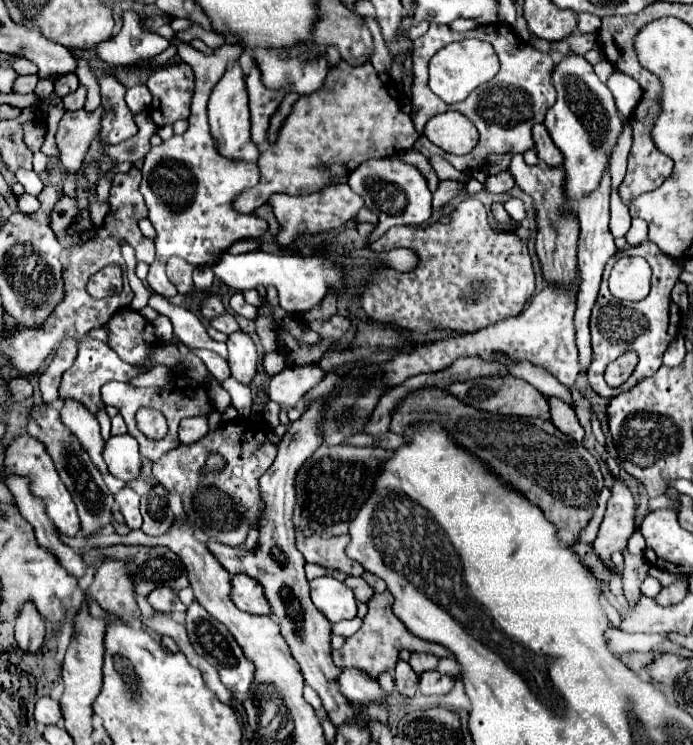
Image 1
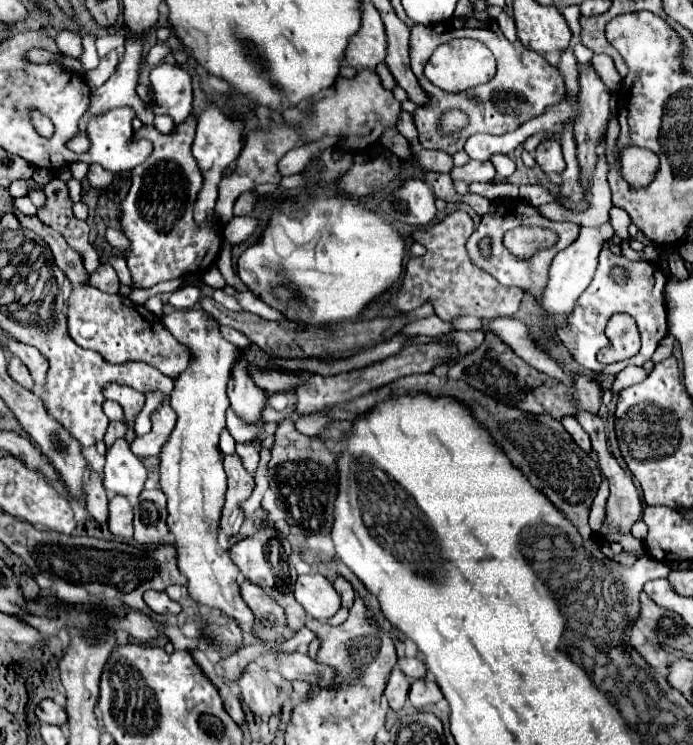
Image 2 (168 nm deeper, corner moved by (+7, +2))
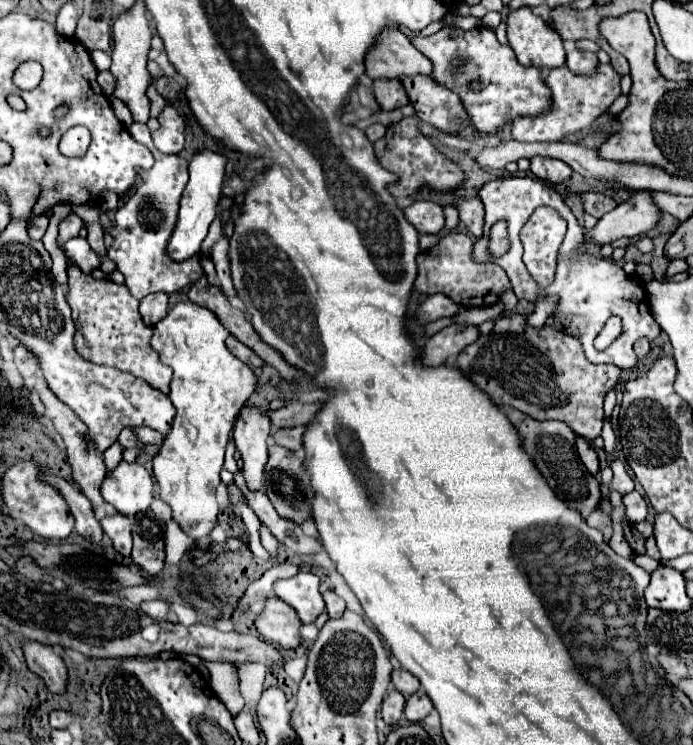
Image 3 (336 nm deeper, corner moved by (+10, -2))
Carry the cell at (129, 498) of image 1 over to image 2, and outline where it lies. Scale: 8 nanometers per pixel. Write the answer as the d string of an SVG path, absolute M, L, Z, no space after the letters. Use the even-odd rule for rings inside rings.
M125 496L109 500L109 530L125 540L133 538L133 508Z

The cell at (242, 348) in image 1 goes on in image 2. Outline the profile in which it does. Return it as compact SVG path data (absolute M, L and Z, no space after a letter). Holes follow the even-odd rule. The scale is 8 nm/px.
M241 354L227 384L227 396L229 396L231 408L239 418L243 418L245 422L255 422L261 418L261 410L267 402L267 396L251 380L247 364L249 364L247 356Z

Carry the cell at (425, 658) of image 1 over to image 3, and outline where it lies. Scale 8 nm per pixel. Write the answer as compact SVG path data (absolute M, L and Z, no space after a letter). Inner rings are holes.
M392 670L392 684L394 684L394 688L398 690L398 692L402 692L404 694L404 698L408 698L408 696L412 696L414 692L418 692L418 688L420 688L420 684L418 684L418 680L414 680L414 676L410 676L410 672L406 672L406 670Z

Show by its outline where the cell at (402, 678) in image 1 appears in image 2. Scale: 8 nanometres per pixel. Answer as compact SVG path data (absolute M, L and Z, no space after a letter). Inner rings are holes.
M395 666L389 680L387 680L387 688L385 688L385 696L389 700L389 706L393 710L401 710L407 700L407 694L409 694L409 680Z

